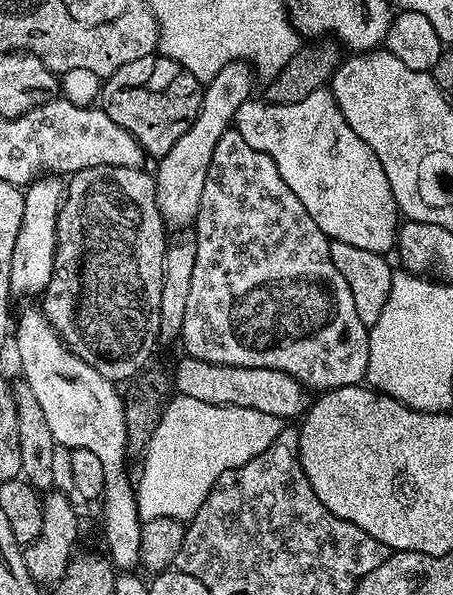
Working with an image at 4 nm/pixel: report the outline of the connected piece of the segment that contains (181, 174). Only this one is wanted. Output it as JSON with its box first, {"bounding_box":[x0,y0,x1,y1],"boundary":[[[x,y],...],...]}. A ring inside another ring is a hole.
{"bounding_box":[154,62,254,232],"boundary":[[[231,62],[214,76],[203,87],[204,95],[198,116],[194,124],[186,132],[182,132],[178,144],[170,148],[164,157],[159,159],[157,170],[154,170],[156,179],[156,199],[158,212],[162,216],[165,227],[172,232],[187,231],[198,216],[198,208],[202,204],[202,188],[206,188],[206,176],[210,172],[210,164],[214,156],[214,148],[218,140],[233,125],[236,110],[253,97],[252,78],[254,71],[246,62]]]}

